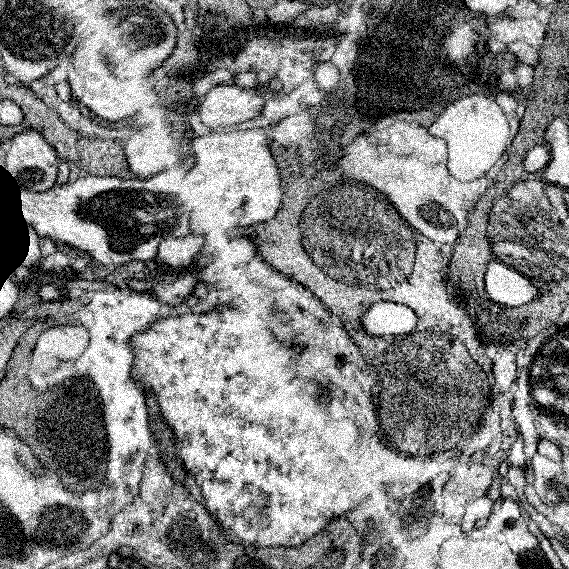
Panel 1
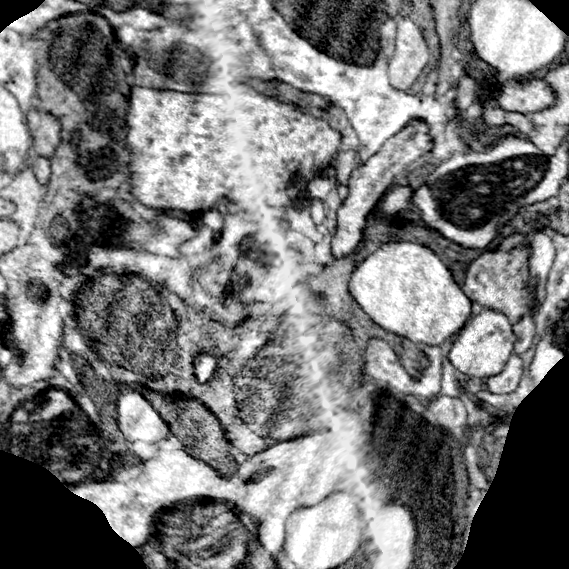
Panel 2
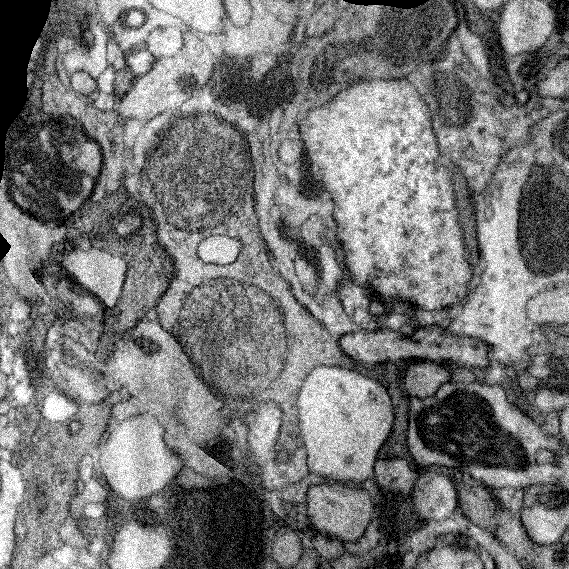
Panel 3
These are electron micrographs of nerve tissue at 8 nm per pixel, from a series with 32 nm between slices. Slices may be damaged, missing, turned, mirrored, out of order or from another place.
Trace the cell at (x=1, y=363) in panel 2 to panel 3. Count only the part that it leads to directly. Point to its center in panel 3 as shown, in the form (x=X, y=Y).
(x=105, y=82)

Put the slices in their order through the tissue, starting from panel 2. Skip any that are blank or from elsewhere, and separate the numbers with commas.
2, 3, 1

